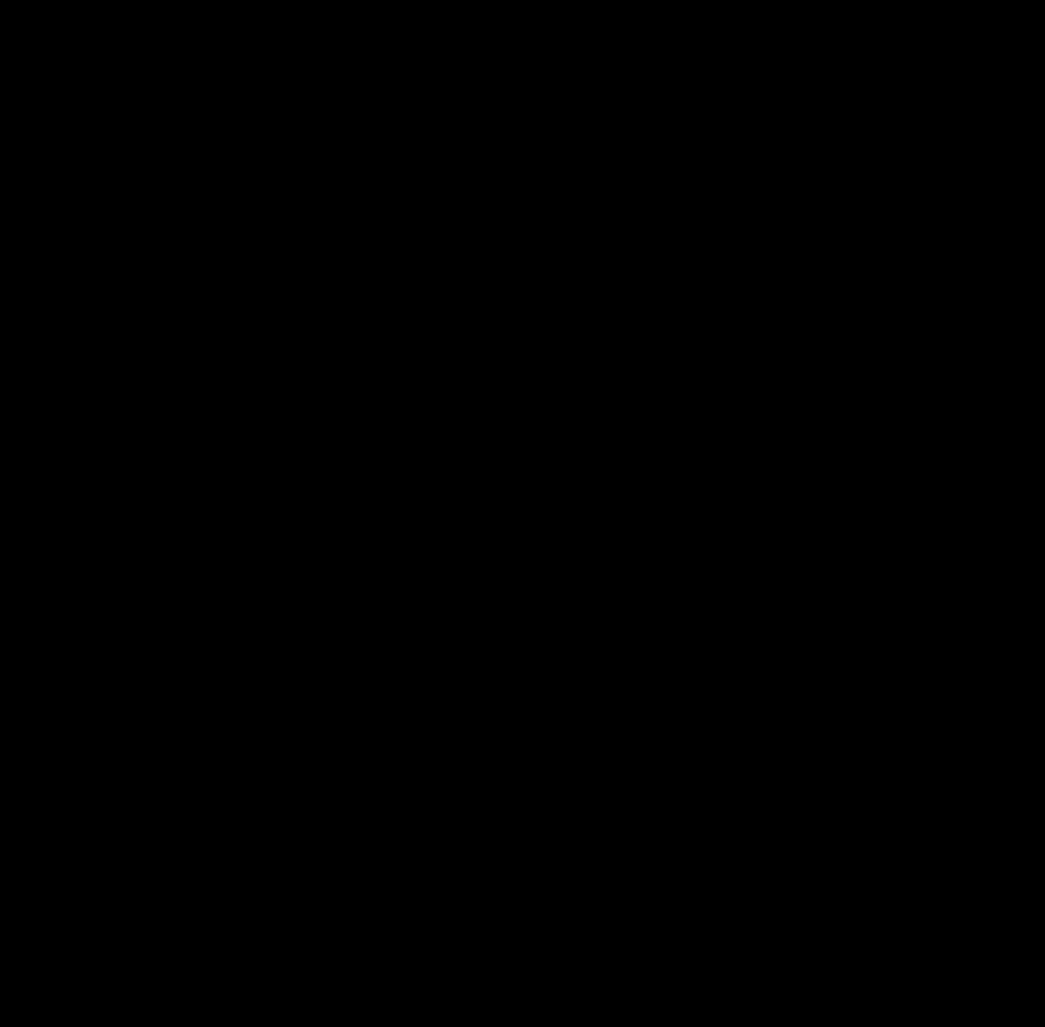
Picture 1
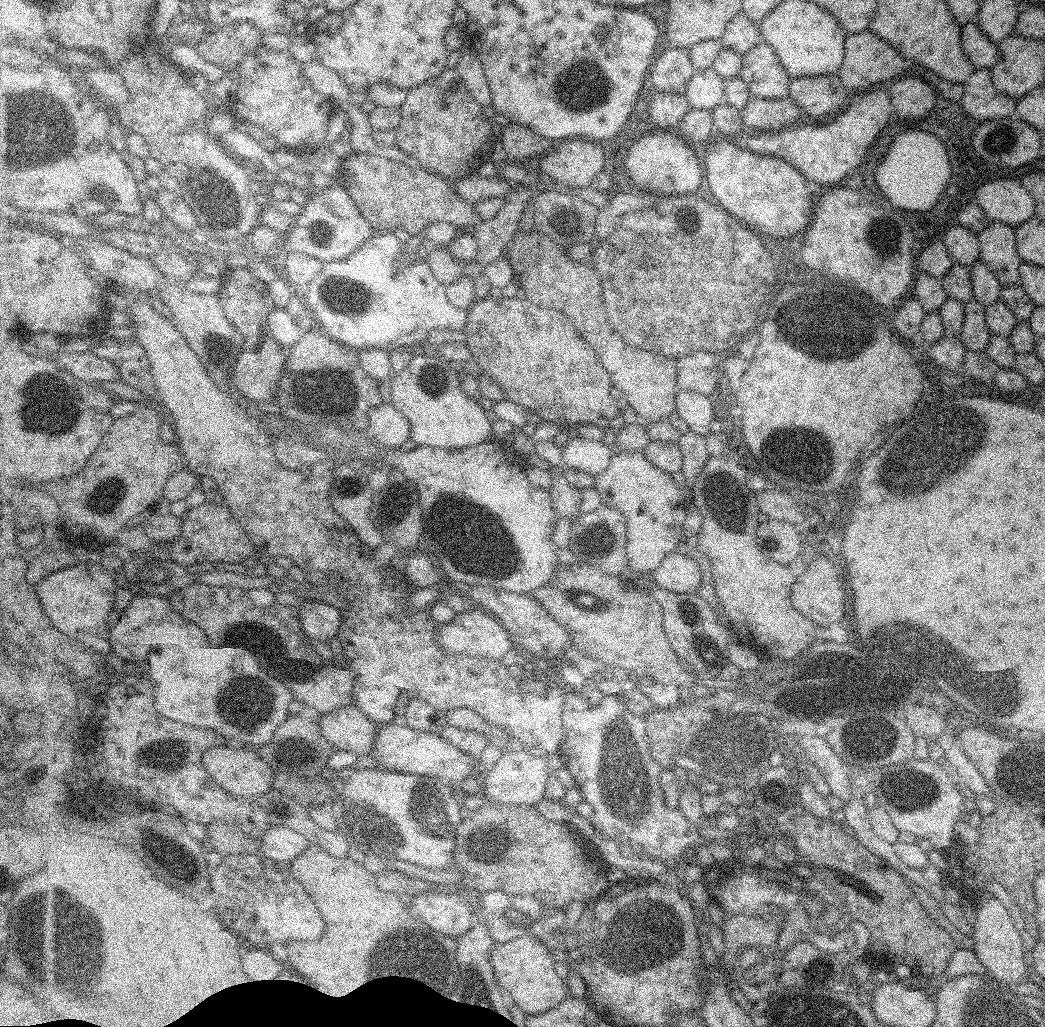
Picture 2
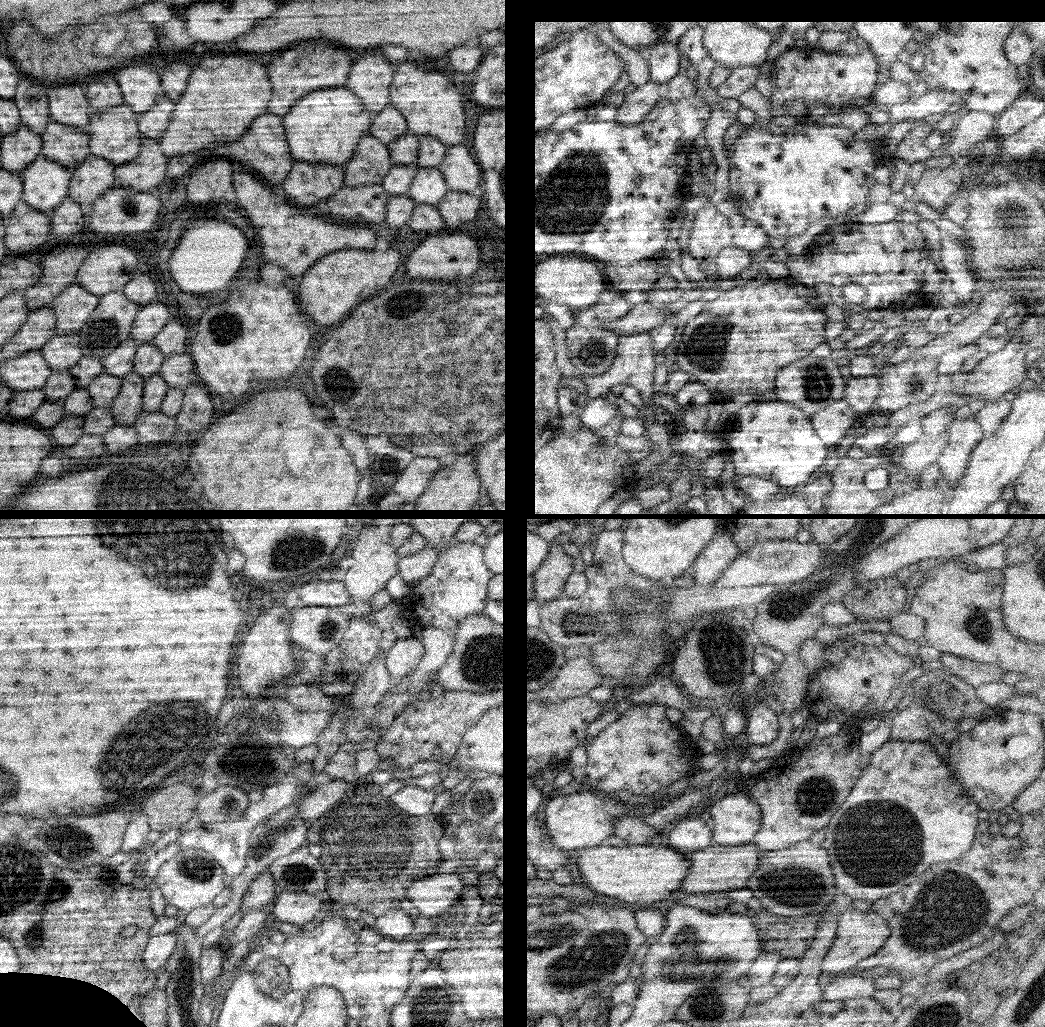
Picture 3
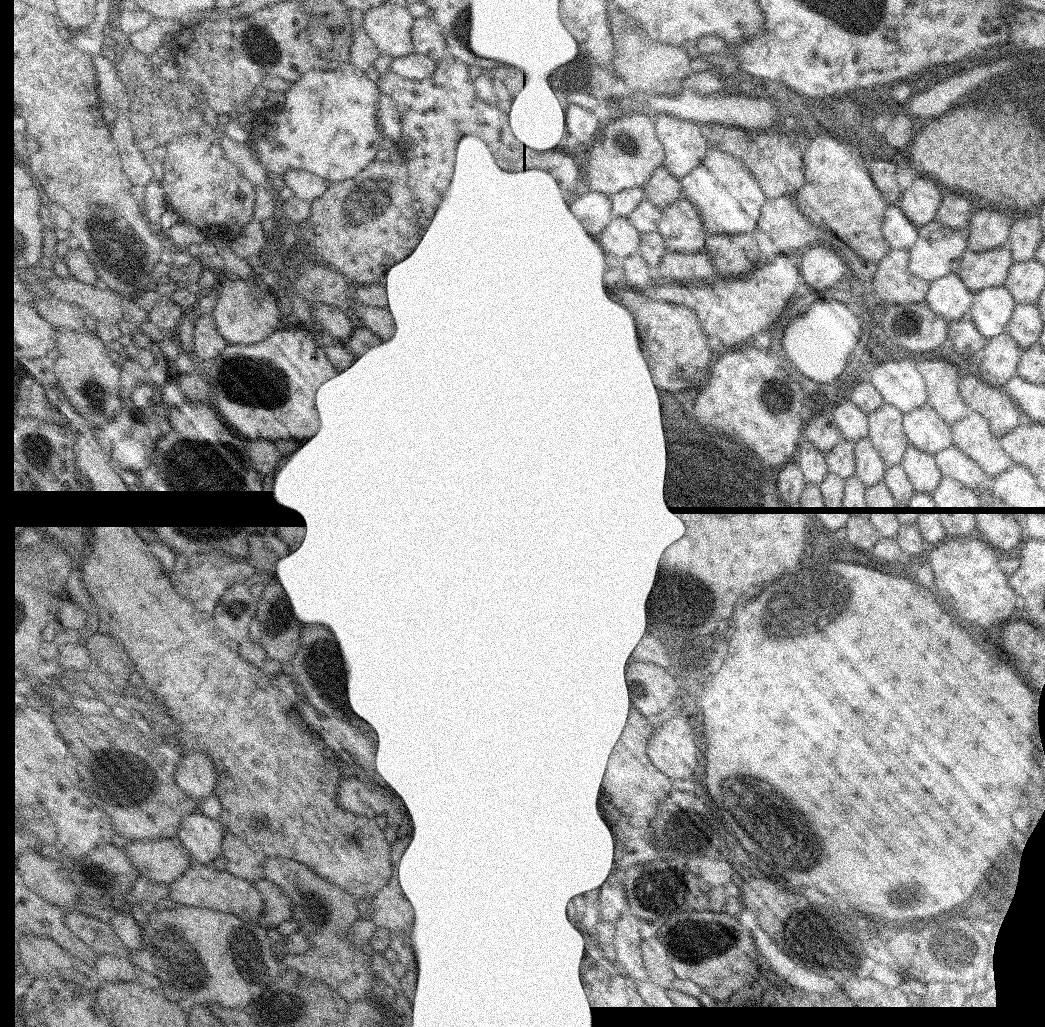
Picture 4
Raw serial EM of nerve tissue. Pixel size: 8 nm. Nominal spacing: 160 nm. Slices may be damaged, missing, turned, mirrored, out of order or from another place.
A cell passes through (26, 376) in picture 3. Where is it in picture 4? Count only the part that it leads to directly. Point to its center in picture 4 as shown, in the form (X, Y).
(951, 499)

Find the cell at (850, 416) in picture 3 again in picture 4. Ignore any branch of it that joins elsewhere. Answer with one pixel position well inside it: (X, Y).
(209, 343)

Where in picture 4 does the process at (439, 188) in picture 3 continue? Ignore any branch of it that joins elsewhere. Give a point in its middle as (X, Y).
(623, 237)

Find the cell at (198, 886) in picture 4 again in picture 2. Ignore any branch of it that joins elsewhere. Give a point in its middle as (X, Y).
(401, 748)

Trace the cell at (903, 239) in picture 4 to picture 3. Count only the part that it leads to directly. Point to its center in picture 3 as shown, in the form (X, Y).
(152, 124)

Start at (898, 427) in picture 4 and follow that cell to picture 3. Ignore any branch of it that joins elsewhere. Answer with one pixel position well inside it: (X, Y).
(111, 323)

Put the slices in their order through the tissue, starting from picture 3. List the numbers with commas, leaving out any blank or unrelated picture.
3, 2, 4

